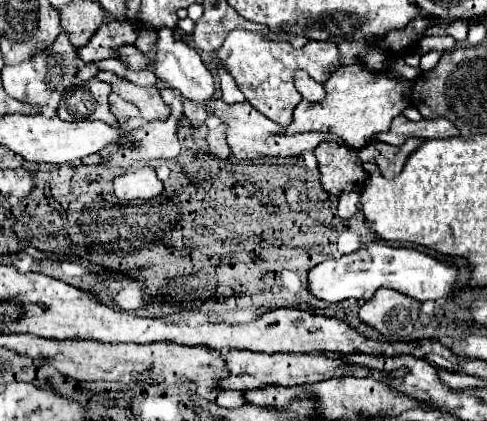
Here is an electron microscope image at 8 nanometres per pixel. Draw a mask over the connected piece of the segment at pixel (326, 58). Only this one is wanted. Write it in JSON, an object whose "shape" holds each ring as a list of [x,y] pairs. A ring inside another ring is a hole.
{"shape":[[[231,31],[217,51],[217,59],[225,63],[237,85],[243,89],[245,99],[271,121],[287,127],[293,117],[295,105],[301,101],[301,93],[295,89],[295,73],[307,71],[315,81],[325,83],[329,75],[341,65],[341,53],[333,41],[309,41],[305,47],[295,49],[287,41],[271,41],[261,33]]]}

